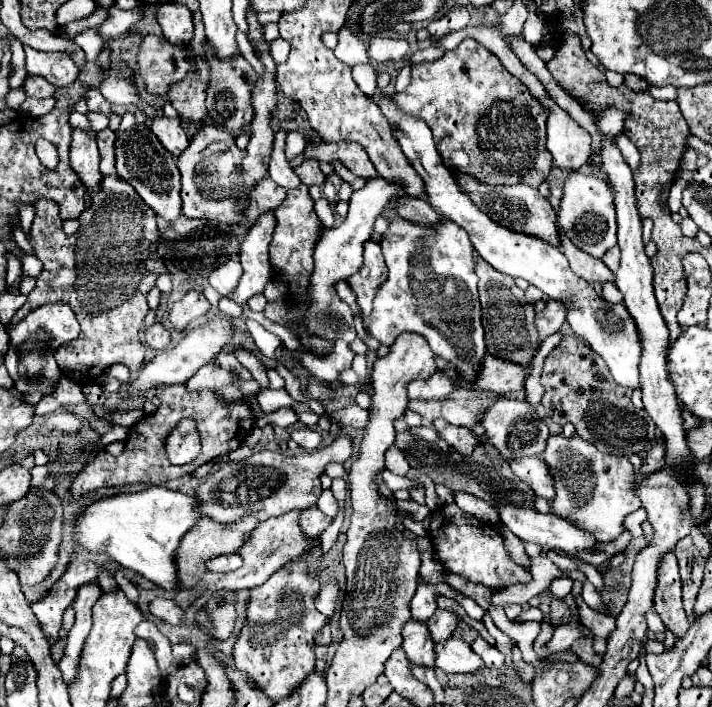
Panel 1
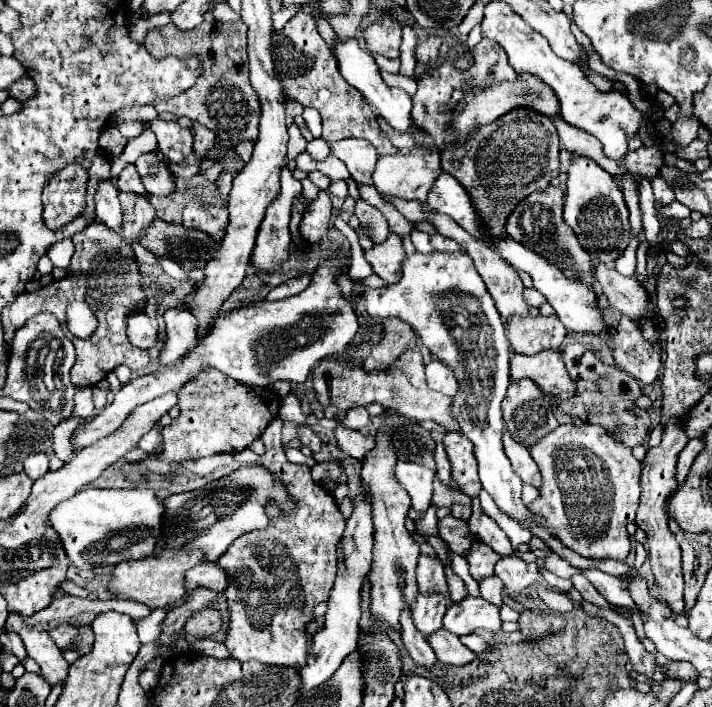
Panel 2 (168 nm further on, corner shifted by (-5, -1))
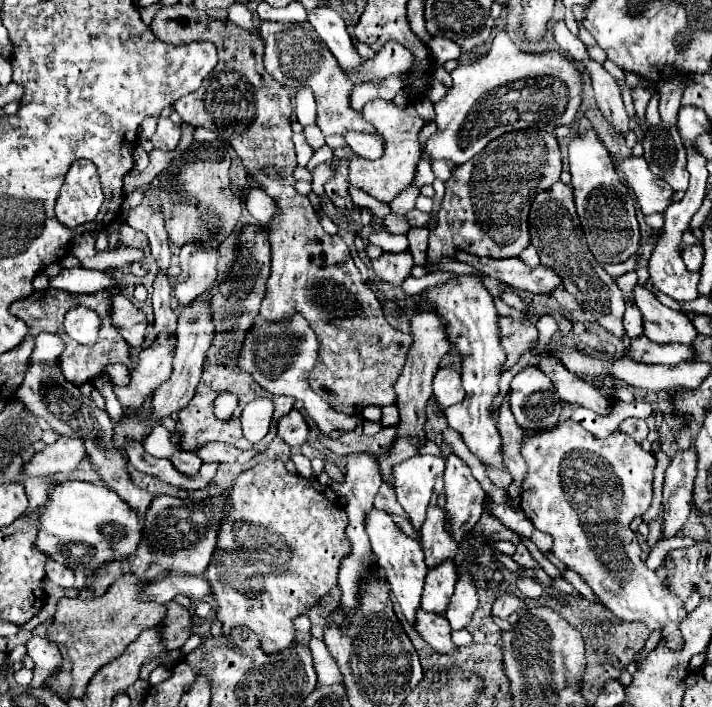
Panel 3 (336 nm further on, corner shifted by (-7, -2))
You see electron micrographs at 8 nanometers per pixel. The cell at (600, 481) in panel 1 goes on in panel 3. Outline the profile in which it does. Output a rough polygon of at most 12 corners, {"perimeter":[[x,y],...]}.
{"perimeter":[[572,420],[522,446],[520,508],[626,622],[682,648],[684,602],[630,522],[654,456]]}

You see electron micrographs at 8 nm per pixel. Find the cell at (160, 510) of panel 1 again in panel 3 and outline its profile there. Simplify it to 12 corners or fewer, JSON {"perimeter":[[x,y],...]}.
{"perimeter":[[54,484],[36,548],[92,572],[138,548],[138,514],[114,490]]}

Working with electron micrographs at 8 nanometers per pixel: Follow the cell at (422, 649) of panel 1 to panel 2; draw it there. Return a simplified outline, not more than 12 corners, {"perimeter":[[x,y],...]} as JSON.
{"perimeter":[[418,595],[412,621],[424,639],[442,629],[448,603]]}

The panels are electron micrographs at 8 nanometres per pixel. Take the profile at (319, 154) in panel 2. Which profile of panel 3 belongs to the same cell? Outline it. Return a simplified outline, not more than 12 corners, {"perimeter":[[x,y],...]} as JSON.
{"perimeter":[[306,126],[304,136],[314,150],[326,144],[318,126]]}

